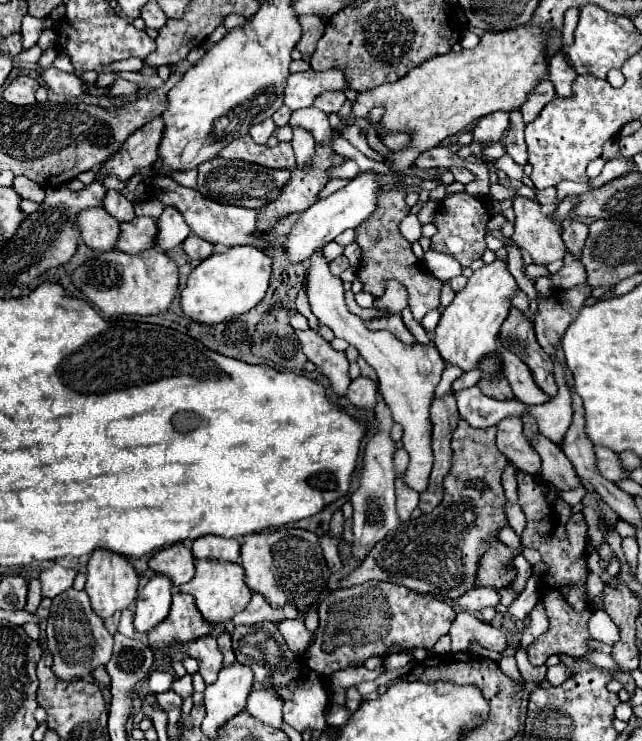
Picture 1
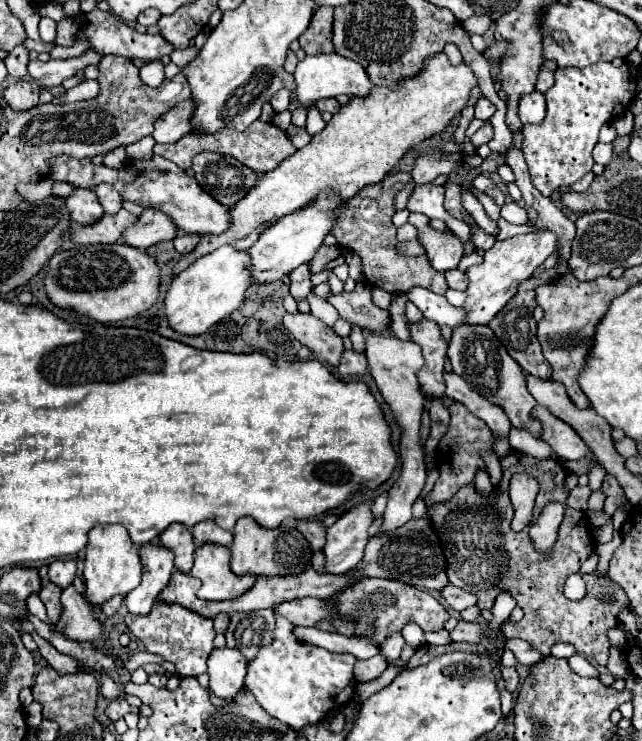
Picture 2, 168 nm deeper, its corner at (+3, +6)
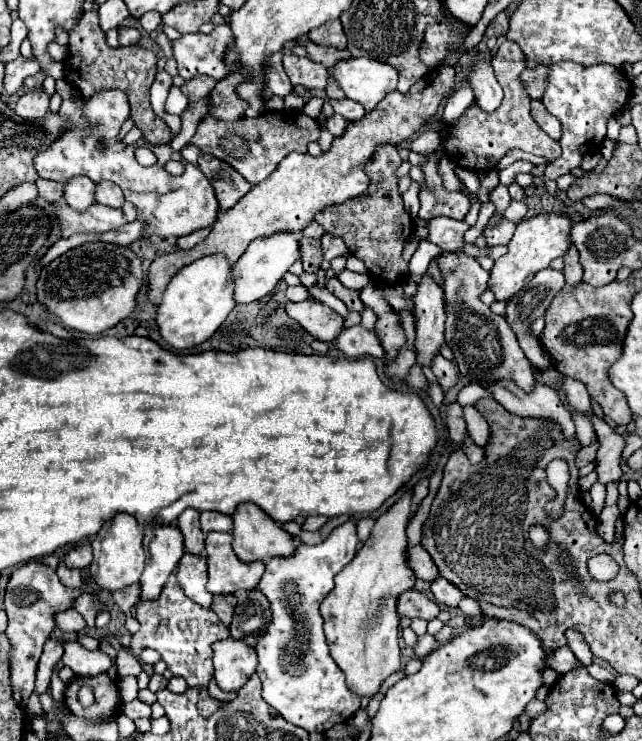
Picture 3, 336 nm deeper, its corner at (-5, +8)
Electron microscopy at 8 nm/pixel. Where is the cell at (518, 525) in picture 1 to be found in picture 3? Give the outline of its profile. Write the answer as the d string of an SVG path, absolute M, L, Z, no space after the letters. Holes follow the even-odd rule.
M464 406L464 420L468 426L470 438L478 446L484 446L484 442L488 442L488 422L484 420L484 416L474 406Z

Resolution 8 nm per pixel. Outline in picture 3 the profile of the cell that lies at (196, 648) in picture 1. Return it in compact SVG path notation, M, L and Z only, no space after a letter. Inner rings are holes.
M176 574L168 578L158 598L136 604L136 620L140 622L140 630L130 640L130 652L134 656L140 656L146 648L154 648L156 652L160 652L162 660L174 676L182 676L190 688L200 690L198 710L202 718L210 718L214 712L224 708L224 702L218 702L208 694L208 684L214 678L212 644L230 636L228 626L224 626L210 608L202 608L200 604L190 600L178 584Z

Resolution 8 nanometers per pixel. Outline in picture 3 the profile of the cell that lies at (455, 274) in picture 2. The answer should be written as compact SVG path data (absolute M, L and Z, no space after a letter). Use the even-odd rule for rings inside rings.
M444 252L438 256L438 268L442 272L442 290L448 304L444 336L446 344L452 348L462 376L468 376L470 382L492 382L492 378L516 378L518 386L530 390L534 386L534 370L524 356L516 334L504 320L494 312L486 312L486 306L480 300L480 294L488 288L490 274L466 254Z

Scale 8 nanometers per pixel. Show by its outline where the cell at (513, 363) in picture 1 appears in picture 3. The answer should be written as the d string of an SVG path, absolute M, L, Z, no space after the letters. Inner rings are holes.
M564 378L562 390L566 392L566 398L568 398L568 402L570 402L570 404L572 404L576 410L590 414L590 410L592 410L590 396L588 396L588 390L586 390L586 386L584 386L580 380L576 380L576 378Z

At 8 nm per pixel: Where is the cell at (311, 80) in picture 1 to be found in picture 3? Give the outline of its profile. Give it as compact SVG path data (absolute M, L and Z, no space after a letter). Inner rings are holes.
M350 58L330 68L346 98L356 100L366 112L374 110L376 104L396 88L398 70L386 62L372 58Z

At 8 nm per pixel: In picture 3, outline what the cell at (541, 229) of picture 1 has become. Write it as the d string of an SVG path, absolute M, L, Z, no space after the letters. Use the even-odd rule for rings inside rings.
M512 200L510 202L510 206L506 208L506 212L504 212L504 218L506 220L512 220L512 222L520 222L524 216L526 216L526 204L524 202L516 202L516 200Z

